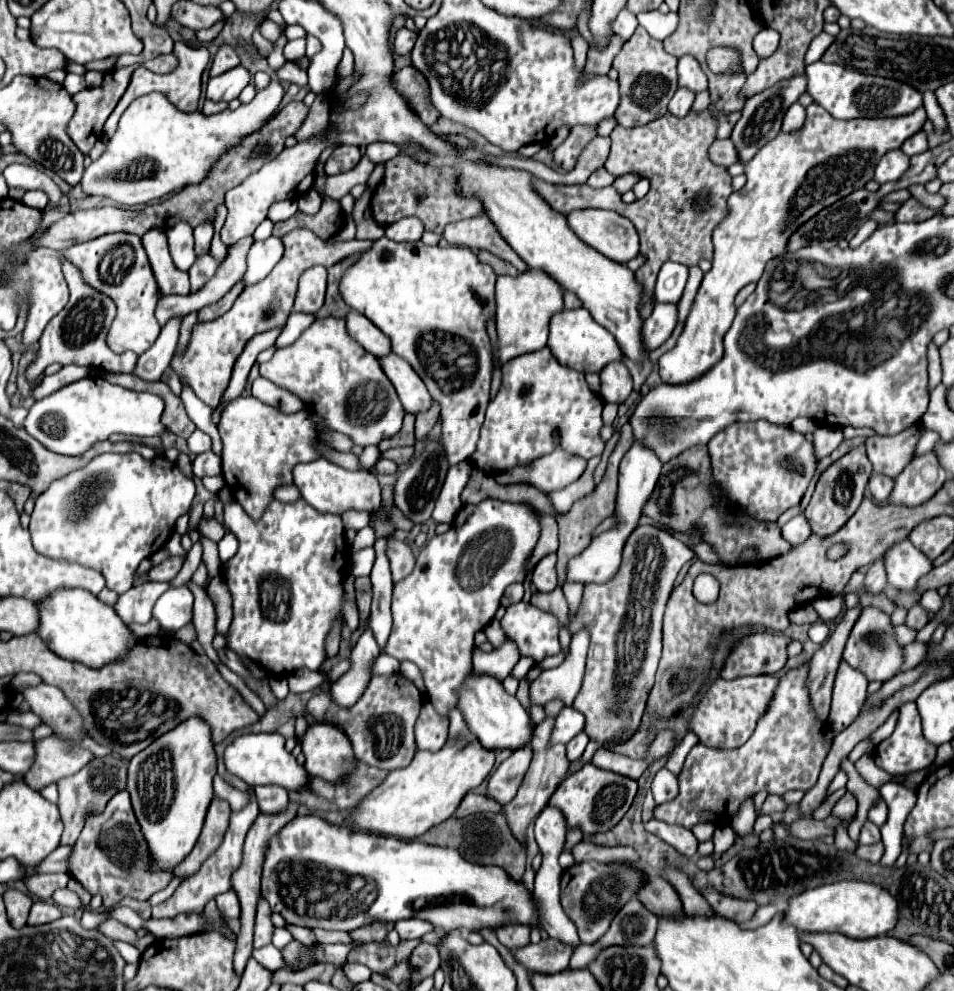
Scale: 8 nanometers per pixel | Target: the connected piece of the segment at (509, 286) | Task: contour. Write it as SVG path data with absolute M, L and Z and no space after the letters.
M529 268L527 272L519 274L519 276L499 276L497 278L497 290L495 290L495 300L497 300L497 323L496 330L498 336L498 348L493 349L493 367L496 363L505 364L507 360L527 354L527 352L535 352L547 346L549 340L549 318L553 318L553 314L563 310L563 286L553 280L549 274L545 274L543 270L535 270Z

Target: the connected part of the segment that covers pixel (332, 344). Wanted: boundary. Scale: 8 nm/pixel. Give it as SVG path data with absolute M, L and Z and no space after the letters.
M329 316L329 318L315 320L291 346L277 348L275 356L269 362L263 362L259 370L263 378L295 394L299 400L305 402L305 406L309 406L315 414L319 414L331 430L349 436L357 446L379 444L381 440L391 438L401 430L405 412L399 402L399 396L393 384L387 380L385 372L381 370L379 360L349 336L345 318Z

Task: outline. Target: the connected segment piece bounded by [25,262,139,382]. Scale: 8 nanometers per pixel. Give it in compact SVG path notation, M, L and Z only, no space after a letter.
M63 262L63 274L65 274L65 280L69 282L69 290L71 290L69 304L43 330L43 334L39 338L39 352L37 352L35 360L27 366L25 378L29 382L37 382L41 378L43 370L53 362L57 362L61 366L79 364L79 366L89 366L89 368L115 372L115 374L121 374L121 372L131 374L139 356L133 352L125 352L119 356L119 354L111 352L109 346L105 344L107 330L115 318L115 302L107 294L93 290L93 286L89 286L81 278L81 270L77 270L77 266Z

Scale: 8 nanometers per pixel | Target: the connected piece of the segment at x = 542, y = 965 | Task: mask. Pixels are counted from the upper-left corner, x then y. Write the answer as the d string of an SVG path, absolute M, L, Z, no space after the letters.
M547 938L539 944L529 944L521 950L515 950L515 960L529 974L557 974L563 972L573 954L571 946L565 946L559 940Z

